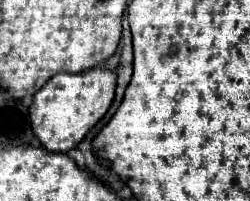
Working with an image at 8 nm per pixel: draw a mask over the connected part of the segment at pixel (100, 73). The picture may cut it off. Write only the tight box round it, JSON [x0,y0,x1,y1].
[30,69,116,153]

